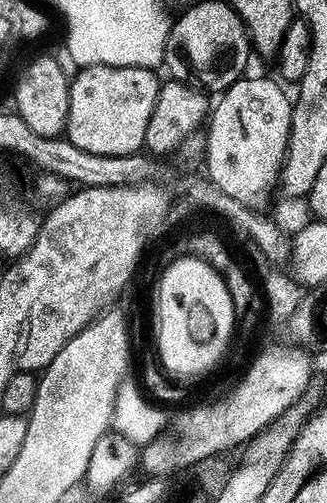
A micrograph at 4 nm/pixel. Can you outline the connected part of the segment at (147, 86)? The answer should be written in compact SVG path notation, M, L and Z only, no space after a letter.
M84 67L70 80L65 137L88 153L129 155L144 150L145 129L157 103L160 76L149 67Z

